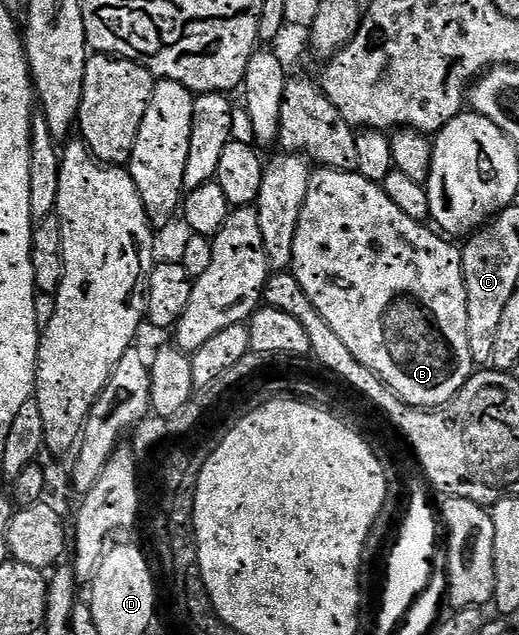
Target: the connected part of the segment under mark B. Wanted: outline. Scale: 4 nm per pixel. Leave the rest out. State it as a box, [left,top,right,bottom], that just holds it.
[290,168,474,408]

